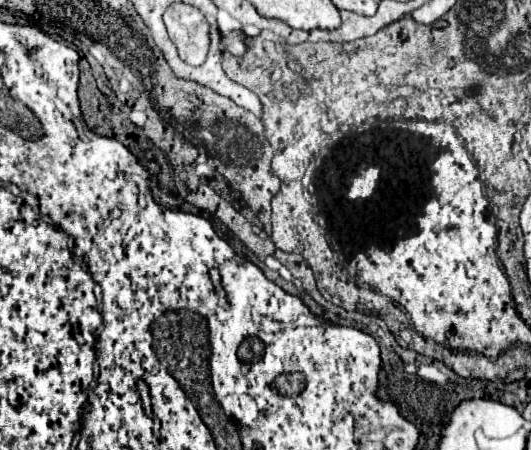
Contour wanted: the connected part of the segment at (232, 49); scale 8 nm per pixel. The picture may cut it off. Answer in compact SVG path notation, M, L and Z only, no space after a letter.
M234 30L228 36L224 36L222 40L224 40L224 44L222 44L224 50L234 56L244 56L244 52L248 50L248 44L246 44L248 36L242 30Z

